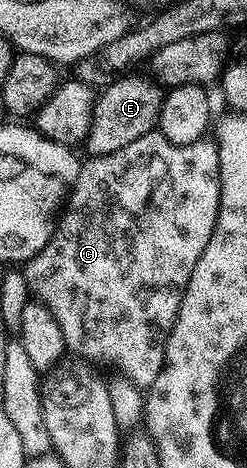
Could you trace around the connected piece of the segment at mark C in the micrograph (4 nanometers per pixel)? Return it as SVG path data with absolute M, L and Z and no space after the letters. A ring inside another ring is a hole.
M154 132L139 136L139 140L131 140L131 144L127 144L127 148L119 148L119 152L111 152L98 158L90 157L89 162L86 161L82 165L73 189L69 192L67 209L60 215L53 239L23 266L30 295L36 296L51 307L53 315L59 320L59 328L63 328L66 351L80 358L87 358L94 364L111 362L117 365L114 367L118 371L128 375L134 384L142 388L148 388L155 380L155 376L159 376L165 363L167 336L175 324L175 316L179 316L179 304L183 300L187 280L191 280L191 272L195 272L195 263L199 256L203 256L203 248L207 248L211 232L215 232L215 220L221 207L219 152L220 148L216 141L209 136L195 140L195 144L180 146L171 144L171 140L167 140L160 132Z

